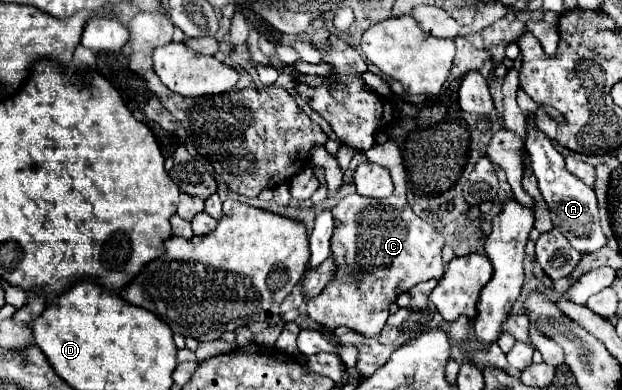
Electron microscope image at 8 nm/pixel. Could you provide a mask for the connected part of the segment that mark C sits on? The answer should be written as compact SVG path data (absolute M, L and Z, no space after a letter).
M395 140L375 144L365 154L370 162L387 166L395 190L387 200L369 200L359 194L349 194L331 210L335 222L331 254L337 260L339 270L329 282L329 288L307 300L307 314L323 328L335 330L347 326L365 338L373 338L385 328L389 306L399 294L409 292L419 282L431 278L439 280L443 276L445 264L441 260L441 248L445 242L443 236L407 204L407 172Z

